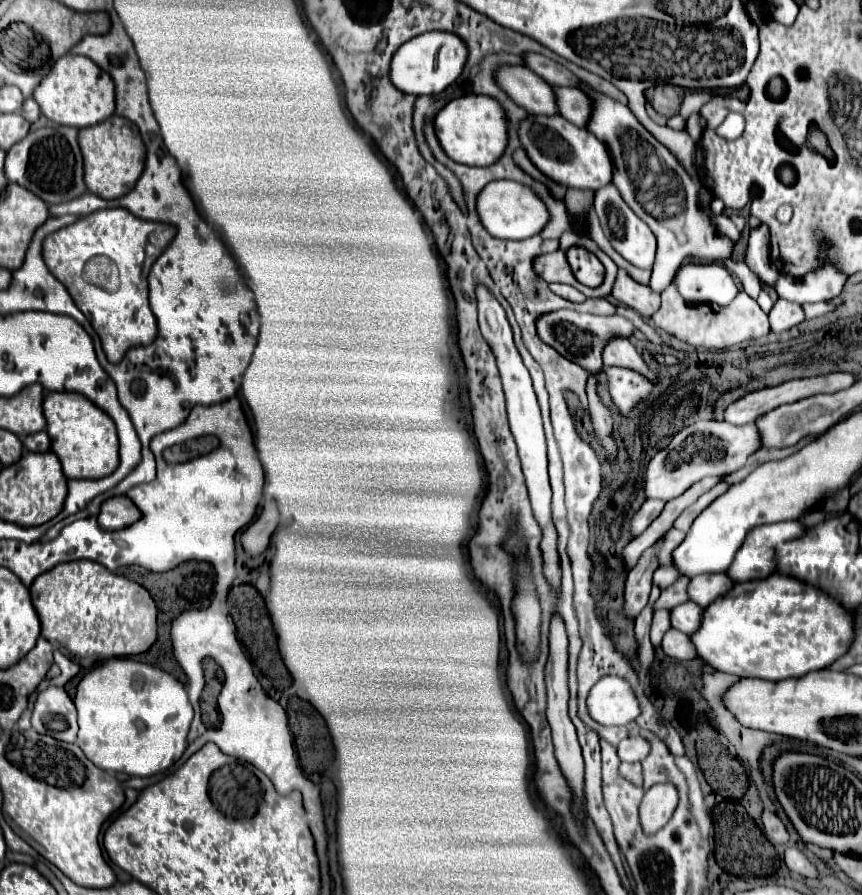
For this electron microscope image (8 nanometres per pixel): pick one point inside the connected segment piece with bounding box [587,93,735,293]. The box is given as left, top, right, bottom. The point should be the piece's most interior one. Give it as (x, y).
(667, 202)

